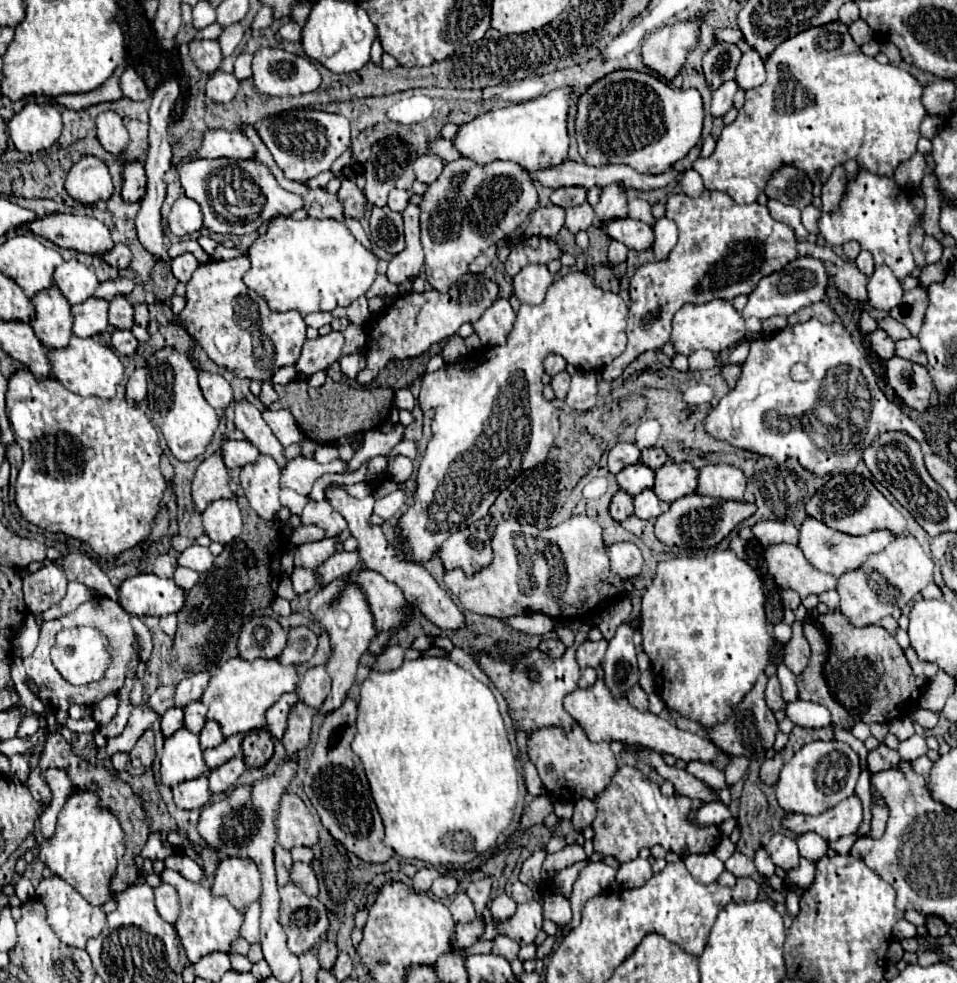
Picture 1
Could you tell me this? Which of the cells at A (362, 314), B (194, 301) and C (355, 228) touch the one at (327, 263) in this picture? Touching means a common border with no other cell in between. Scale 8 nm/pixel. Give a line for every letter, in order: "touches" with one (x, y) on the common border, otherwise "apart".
A: touches (354, 300)
B: touches (262, 296)
C: touches (355, 237)

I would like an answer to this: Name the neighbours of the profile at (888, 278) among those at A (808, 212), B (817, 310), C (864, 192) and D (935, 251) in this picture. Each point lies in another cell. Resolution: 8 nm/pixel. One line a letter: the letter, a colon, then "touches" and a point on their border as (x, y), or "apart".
A: apart
B: apart
C: touches (890, 269)
D: apart

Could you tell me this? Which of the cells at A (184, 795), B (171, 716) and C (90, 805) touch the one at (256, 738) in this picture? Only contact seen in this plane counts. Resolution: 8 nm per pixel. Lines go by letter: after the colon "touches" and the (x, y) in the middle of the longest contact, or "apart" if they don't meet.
A: apart
B: apart
C: apart

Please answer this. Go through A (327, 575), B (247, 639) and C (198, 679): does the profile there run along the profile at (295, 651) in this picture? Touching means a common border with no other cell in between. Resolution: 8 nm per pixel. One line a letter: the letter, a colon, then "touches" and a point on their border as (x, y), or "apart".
A: apart
B: touches (284, 646)
C: apart

